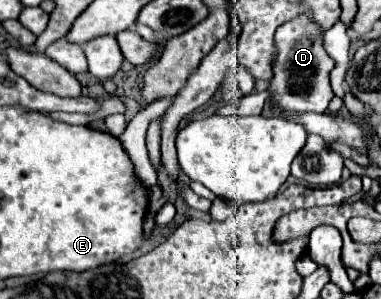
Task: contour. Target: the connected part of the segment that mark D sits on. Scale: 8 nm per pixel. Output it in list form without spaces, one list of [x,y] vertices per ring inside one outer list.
[[[302,16],[282,24],[276,30],[274,38],[276,38],[278,56],[274,62],[274,78],[270,80],[270,88],[268,88],[272,94],[272,100],[280,106],[280,110],[324,112],[334,96],[328,76],[334,70],[336,62],[326,54],[322,46],[320,28]]]

